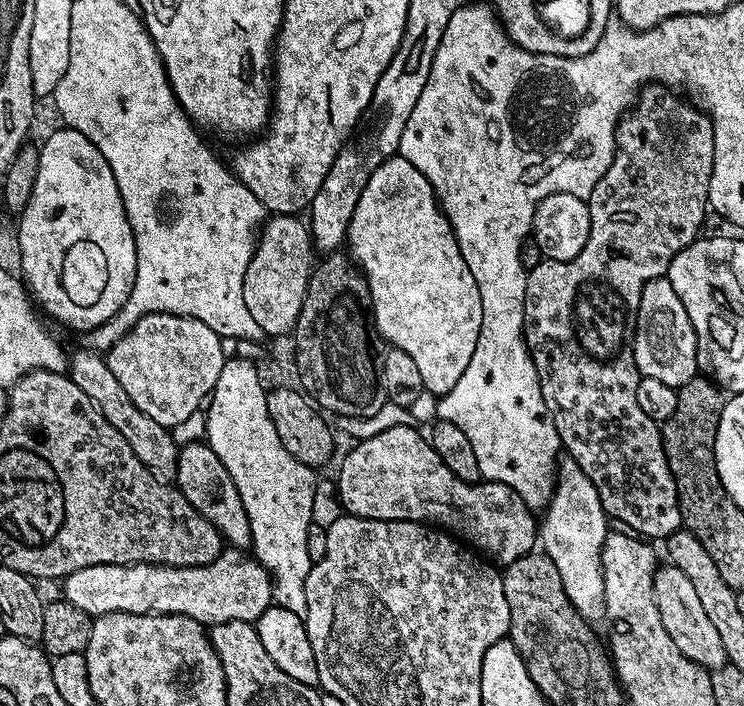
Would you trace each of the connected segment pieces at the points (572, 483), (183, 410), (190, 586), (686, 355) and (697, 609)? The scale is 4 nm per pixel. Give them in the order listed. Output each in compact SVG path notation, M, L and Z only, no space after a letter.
M570 458L559 461L552 496L542 515L544 520L542 516L538 524L538 544L550 562L558 566L558 574L562 574L562 586L566 586L566 596L584 620L603 621L604 575L600 569L600 559L604 539L610 531L610 517L598 498L598 490L594 490L594 482L586 478L578 462Z
M155 312L146 314L114 347L108 349L106 359L122 390L130 394L130 402L134 402L134 406L138 406L142 414L154 418L154 422L170 430L178 426L178 422L190 418L190 414L201 411L202 405L211 397L218 382L218 374L222 374L226 347L221 336L210 330L206 322L198 322L189 316Z
M225 550L221 552L218 558L214 558L212 564L203 564L202 566L166 566L165 564L103 564L102 566L86 566L82 570L74 570L74 574L63 577L64 584L63 599L69 600L74 606L78 606L78 610L82 610L90 617L105 616L111 612L129 612L130 614L146 614L147 616L185 616L186 618L194 618L202 625L211 626L221 624L222 622L246 622L251 624L255 622L270 607L273 607L272 599L272 578L268 575L268 569L260 565L260 561L251 555L245 554L240 550Z
M667 275L646 282L630 339L636 369L641 376L658 378L658 382L666 382L666 386L677 390L686 382L697 379L694 326L686 314L686 306L682 306L682 298L674 294L674 286L668 281Z
M669 562L657 567L652 582L652 597L658 606L662 626L666 626L666 634L670 634L670 638L674 638L674 646L678 646L678 650L682 650L682 654L686 654L686 658L690 658L695 664L709 670L724 665L726 661L722 641L718 638L713 623L709 621L705 608L702 607L701 599L694 590L693 583L686 578L682 570Z

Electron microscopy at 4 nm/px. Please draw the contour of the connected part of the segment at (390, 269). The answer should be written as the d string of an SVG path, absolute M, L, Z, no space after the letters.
M397 154L391 156L386 162L382 162L382 166L378 166L378 170L370 174L370 182L366 182L358 198L358 206L354 206L354 218L350 218L348 223L346 248L356 267L364 273L368 288L372 292L372 316L376 320L379 339L389 340L387 343L391 347L406 350L406 354L414 358L418 366L418 374L422 374L424 387L433 396L439 398L445 396L450 390L454 390L454 386L458 386L458 378L466 374L466 366L470 366L470 358L474 358L474 346L478 346L478 338L482 330L482 294L478 294L478 282L474 282L474 274L470 274L470 266L466 266L466 258L462 258L462 250L458 250L456 235L446 214L440 208L440 201L437 200L426 174L422 174L418 166L414 166L407 158Z

